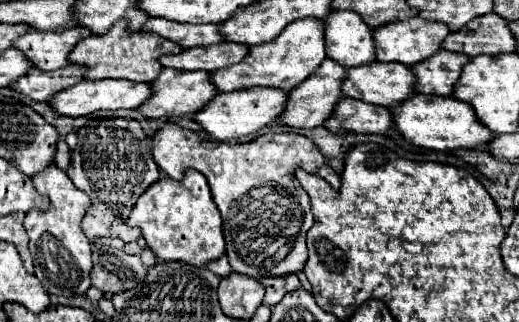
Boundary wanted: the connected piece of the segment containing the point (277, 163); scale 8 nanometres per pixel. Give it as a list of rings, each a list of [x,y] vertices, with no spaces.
[[[165,122],[153,140],[153,160],[157,166],[169,174],[173,180],[181,180],[187,168],[195,168],[209,180],[209,188],[213,194],[213,200],[221,212],[223,218],[223,234],[227,244],[227,258],[235,272],[247,274],[253,278],[263,276],[283,276],[303,270],[303,264],[307,262],[307,244],[305,234],[313,226],[313,214],[309,206],[309,196],[301,188],[301,184],[295,178],[295,168],[303,168],[311,174],[325,176],[325,180],[337,190],[339,188],[339,174],[327,164],[327,158],[319,152],[319,148],[301,134],[265,134],[251,142],[217,142],[201,138],[197,132],[181,128],[179,124]]]

